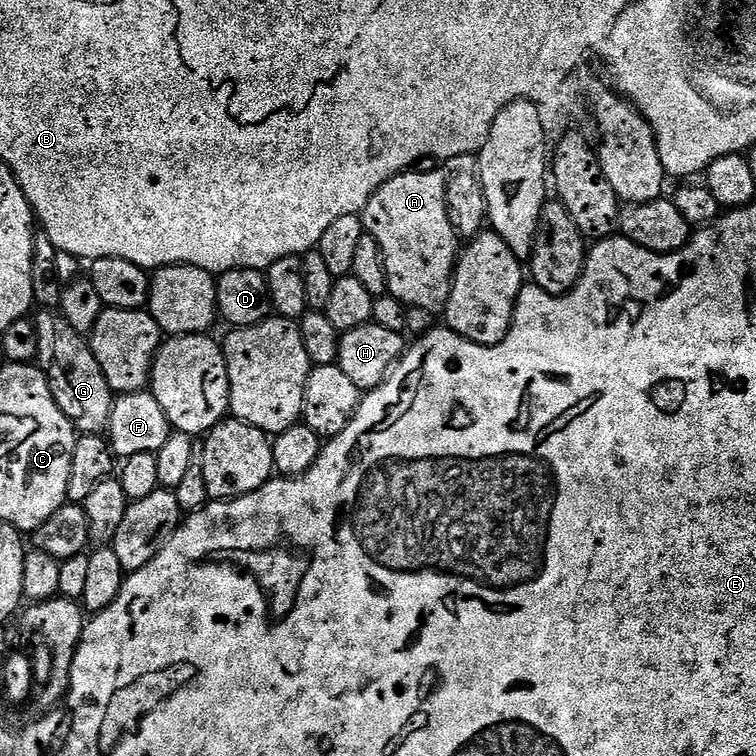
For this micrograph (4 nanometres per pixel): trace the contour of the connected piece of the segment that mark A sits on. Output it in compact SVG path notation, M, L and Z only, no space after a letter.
M443 171L401 172L386 182L370 198L362 213L364 230L380 247L388 279L388 295L398 298L408 308L443 309L452 293L452 277L456 275L458 237L448 213L448 177Z

